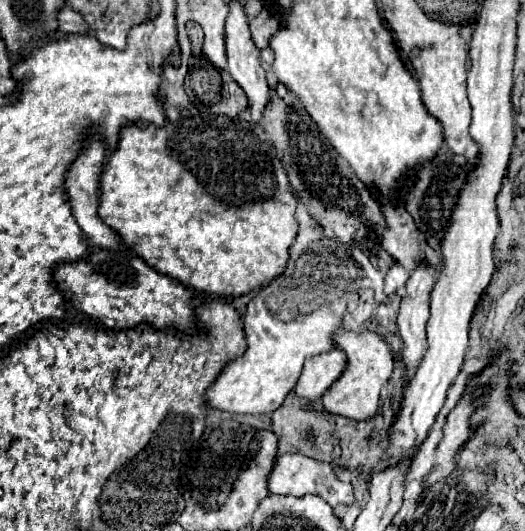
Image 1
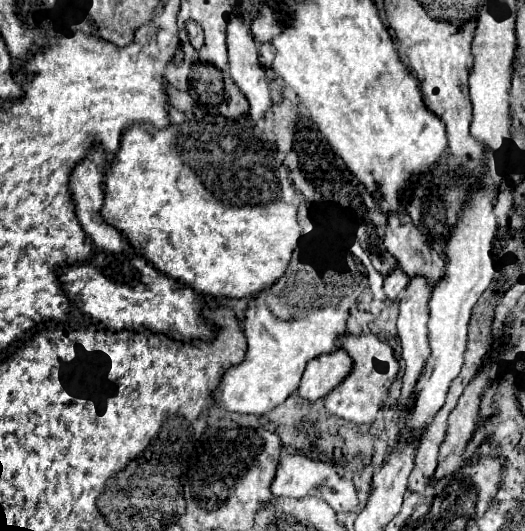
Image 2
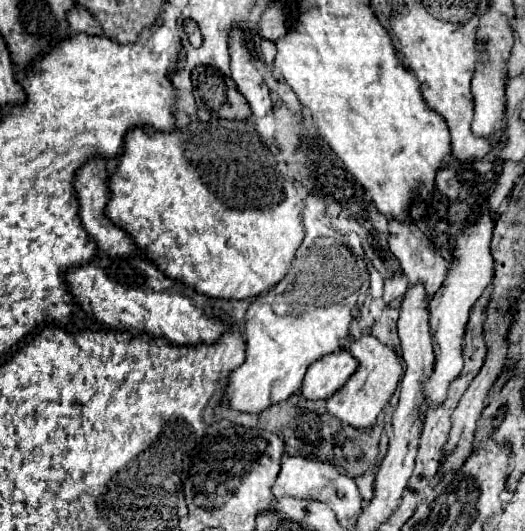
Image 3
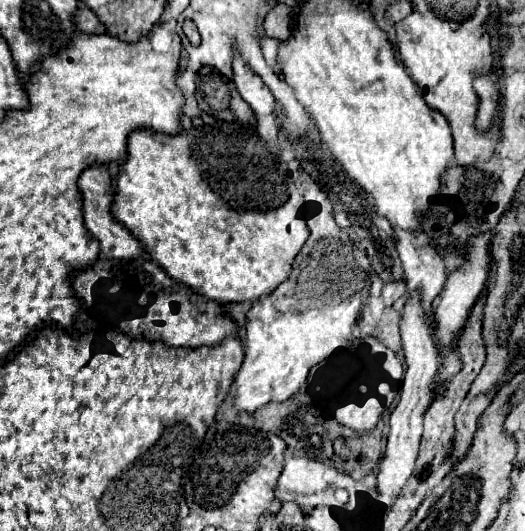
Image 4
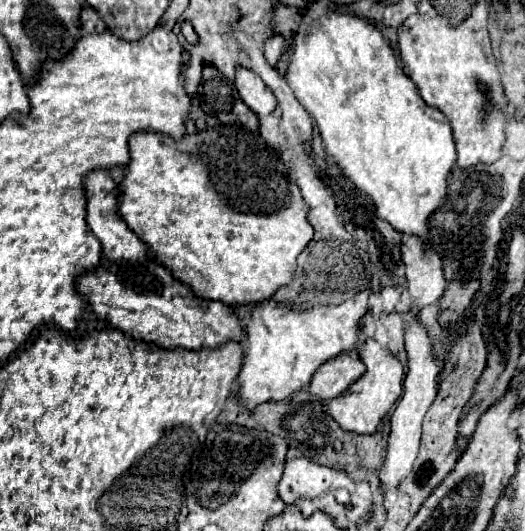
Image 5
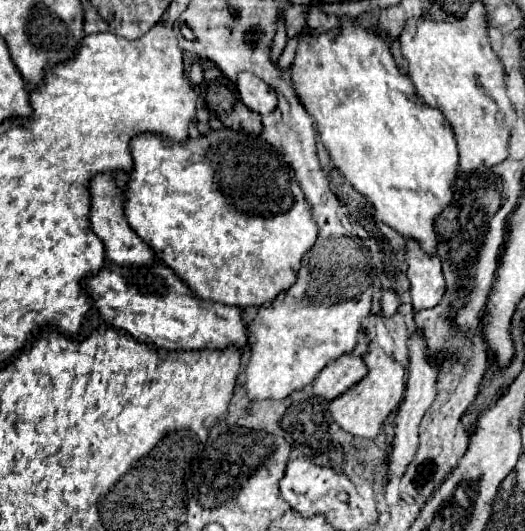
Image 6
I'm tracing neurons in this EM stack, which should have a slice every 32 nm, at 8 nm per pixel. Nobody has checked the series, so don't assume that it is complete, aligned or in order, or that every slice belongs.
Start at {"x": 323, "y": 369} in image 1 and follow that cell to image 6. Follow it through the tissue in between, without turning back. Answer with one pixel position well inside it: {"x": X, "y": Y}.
{"x": 348, "y": 372}

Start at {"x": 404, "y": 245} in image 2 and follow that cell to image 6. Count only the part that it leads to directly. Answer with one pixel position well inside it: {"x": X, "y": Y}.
{"x": 428, "y": 286}

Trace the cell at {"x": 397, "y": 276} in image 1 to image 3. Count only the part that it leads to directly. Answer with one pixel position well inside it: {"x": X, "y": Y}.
{"x": 395, "y": 288}

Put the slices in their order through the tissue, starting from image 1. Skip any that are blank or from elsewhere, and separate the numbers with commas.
1, 2, 3, 4, 5, 6

